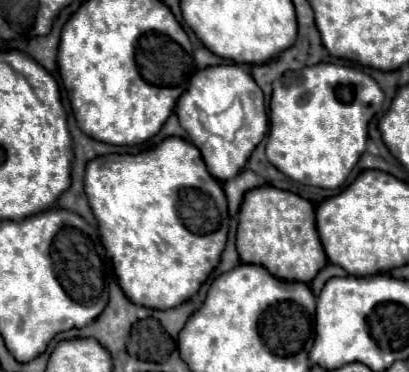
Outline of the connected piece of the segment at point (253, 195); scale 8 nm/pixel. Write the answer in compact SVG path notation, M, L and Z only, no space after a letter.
M261 186L247 192L239 210L237 252L243 264L257 264L267 268L279 280L295 280L303 284L309 284L327 264L315 228L313 204L293 192L273 186Z

